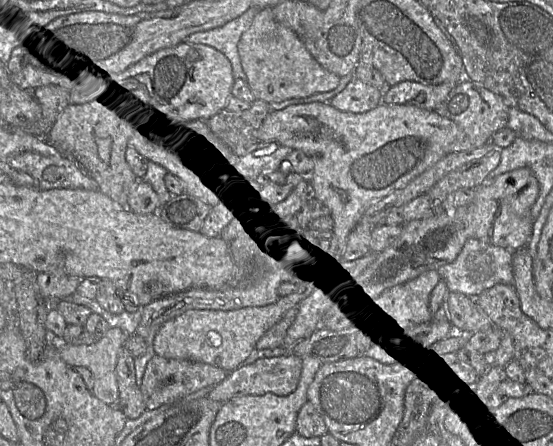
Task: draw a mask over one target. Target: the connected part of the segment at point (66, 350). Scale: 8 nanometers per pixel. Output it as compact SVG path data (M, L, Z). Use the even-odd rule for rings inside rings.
M110 327L100 340L90 345L71 345L57 340L57 350L63 361L71 366L84 366L93 375L92 394L107 405L117 406L119 401L119 386L116 377L116 365L119 352L125 347L129 335L119 327Z

